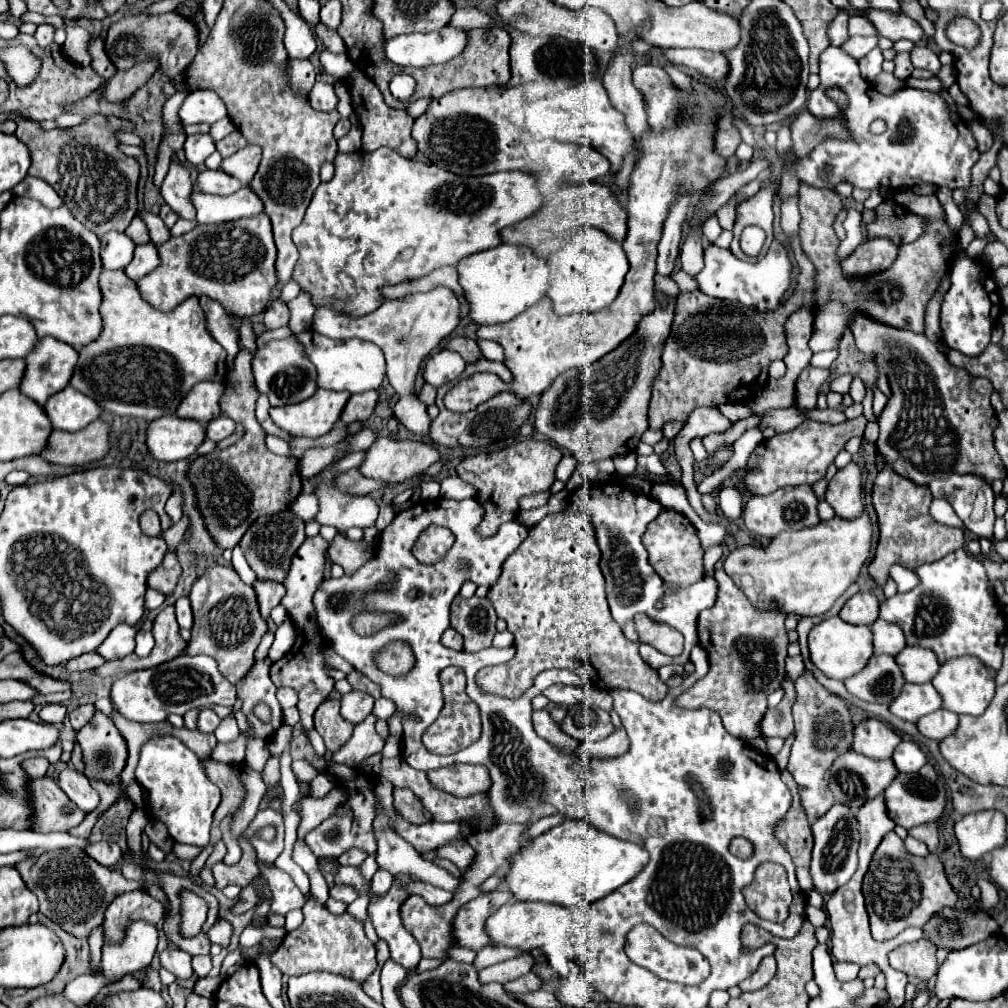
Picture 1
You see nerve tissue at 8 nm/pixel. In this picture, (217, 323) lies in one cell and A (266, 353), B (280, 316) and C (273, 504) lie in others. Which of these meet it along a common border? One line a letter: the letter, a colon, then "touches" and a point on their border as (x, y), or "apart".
A: apart
B: apart
C: touches (234, 358)

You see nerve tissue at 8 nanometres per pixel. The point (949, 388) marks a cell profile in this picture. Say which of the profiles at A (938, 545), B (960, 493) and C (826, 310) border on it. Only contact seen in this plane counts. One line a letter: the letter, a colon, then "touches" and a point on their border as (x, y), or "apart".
A: touches (912, 481)
B: touches (962, 473)
C: touches (880, 320)

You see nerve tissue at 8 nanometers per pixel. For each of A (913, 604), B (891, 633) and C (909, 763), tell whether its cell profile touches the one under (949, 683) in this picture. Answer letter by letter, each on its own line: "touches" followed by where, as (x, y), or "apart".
A: touches (971, 655)
B: apart
C: apart

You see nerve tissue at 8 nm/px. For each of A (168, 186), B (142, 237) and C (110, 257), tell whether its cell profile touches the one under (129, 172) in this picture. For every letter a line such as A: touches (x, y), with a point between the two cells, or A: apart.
A: apart
B: touches (130, 222)
C: touches (113, 230)

